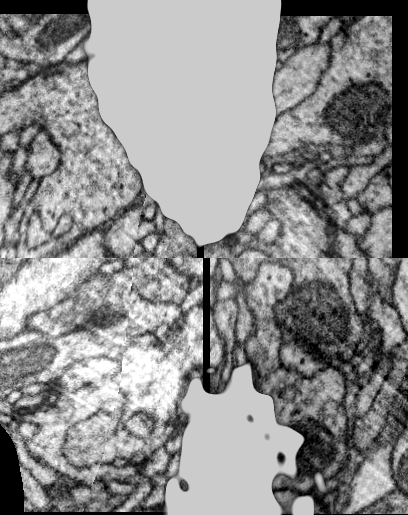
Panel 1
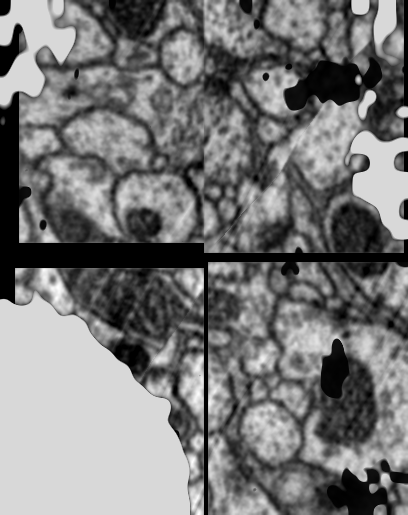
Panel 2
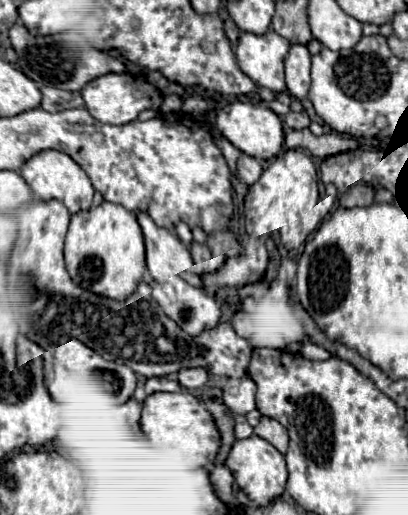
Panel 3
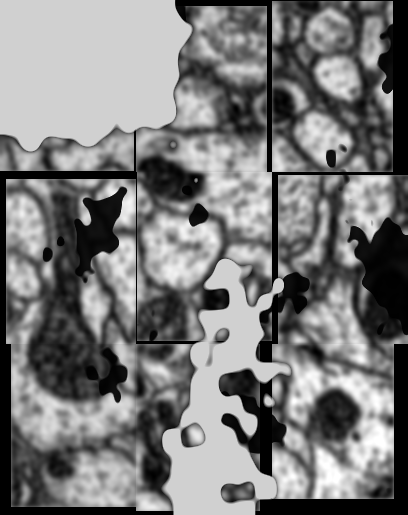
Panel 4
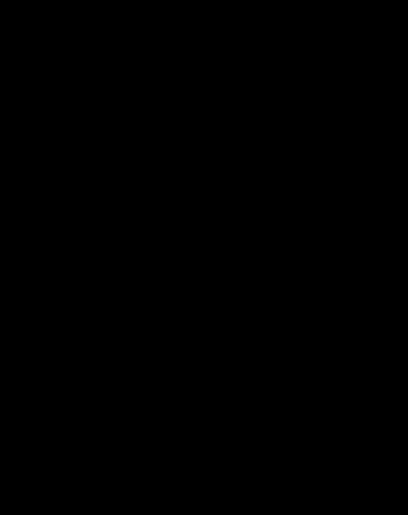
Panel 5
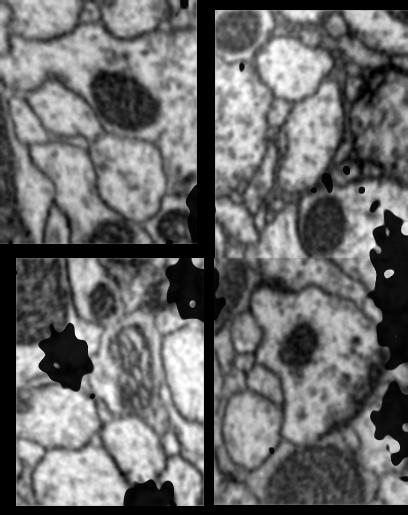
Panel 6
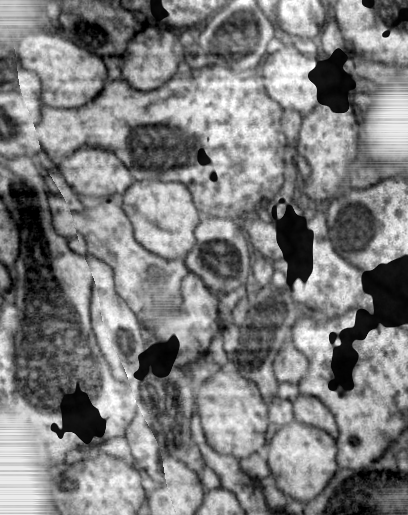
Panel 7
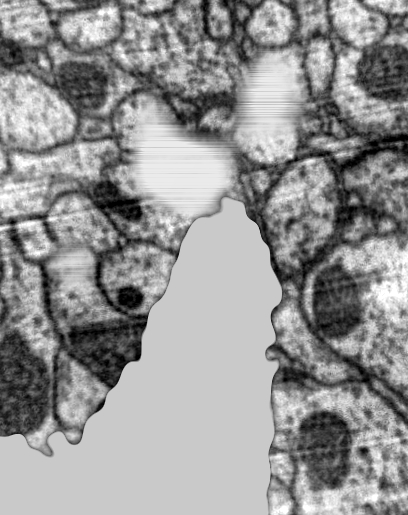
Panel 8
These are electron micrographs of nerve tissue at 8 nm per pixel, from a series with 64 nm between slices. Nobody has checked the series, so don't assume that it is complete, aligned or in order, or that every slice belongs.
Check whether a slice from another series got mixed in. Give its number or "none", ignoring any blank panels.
1

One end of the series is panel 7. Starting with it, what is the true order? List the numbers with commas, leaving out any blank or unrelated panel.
7, 6, 4, 8, 3, 2

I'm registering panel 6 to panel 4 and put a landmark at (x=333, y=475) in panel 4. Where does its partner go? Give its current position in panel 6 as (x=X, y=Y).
(x=303, y=406)

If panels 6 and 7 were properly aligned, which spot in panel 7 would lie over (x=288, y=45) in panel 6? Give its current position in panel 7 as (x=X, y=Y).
(x=289, y=55)

